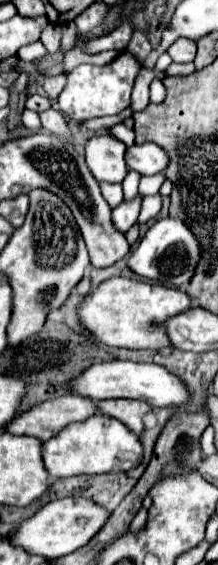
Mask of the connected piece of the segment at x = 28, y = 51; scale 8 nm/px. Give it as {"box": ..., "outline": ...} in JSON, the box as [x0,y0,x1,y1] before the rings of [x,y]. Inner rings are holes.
{"box":[19,42,47,62],"outline":[[[41,42],[23,46],[23,48],[19,50],[19,56],[21,56],[21,60],[25,60],[25,62],[33,62],[33,60],[37,60],[37,58],[43,58],[45,54],[47,54],[47,50],[45,50],[45,46],[43,46]]]}

